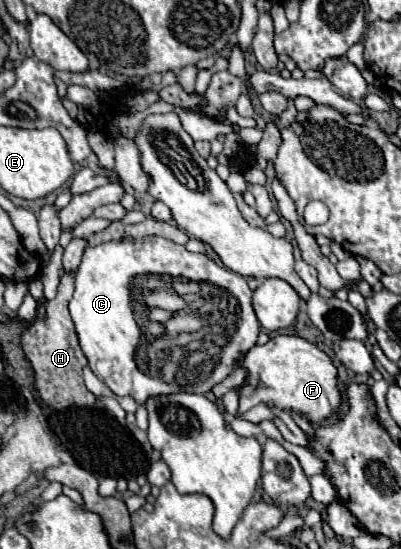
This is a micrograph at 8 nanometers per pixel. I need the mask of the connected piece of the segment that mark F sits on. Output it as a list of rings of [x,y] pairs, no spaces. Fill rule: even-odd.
[[[276,336],[264,346],[254,346],[238,366],[248,370],[248,378],[240,388],[240,412],[264,402],[268,406],[278,406],[286,412],[300,412],[312,422],[320,422],[336,412],[340,406],[340,392],[336,380],[336,366],[332,360],[318,350],[314,344],[300,336]]]

